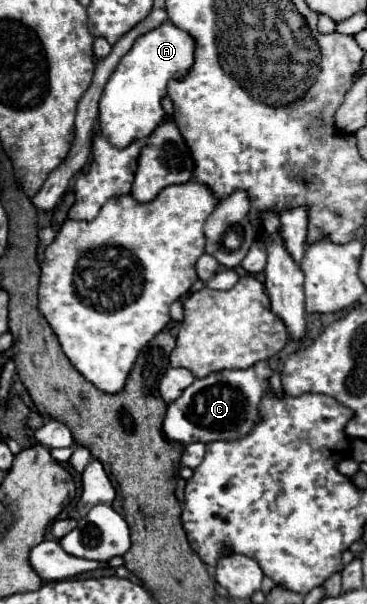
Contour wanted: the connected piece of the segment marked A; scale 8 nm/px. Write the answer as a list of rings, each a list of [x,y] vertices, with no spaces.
[[[166,21],[140,35],[132,49],[120,59],[100,97],[100,131],[114,147],[126,147],[134,139],[148,137],[164,119],[160,99],[166,95],[168,79],[184,79],[194,63],[196,41],[192,35]]]

